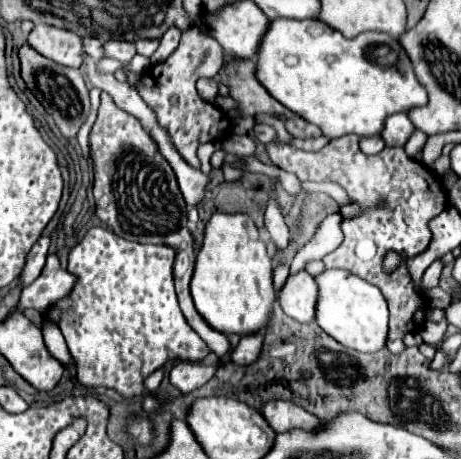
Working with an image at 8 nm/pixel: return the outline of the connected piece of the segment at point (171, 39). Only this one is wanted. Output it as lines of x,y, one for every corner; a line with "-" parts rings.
169,26
169,30
167,30
167,32
163,34
163,38
161,38
161,46
159,46
157,52
151,56
151,62
157,64
157,62
167,60
167,56
177,48
179,38
181,38
181,30
175,28
175,26

